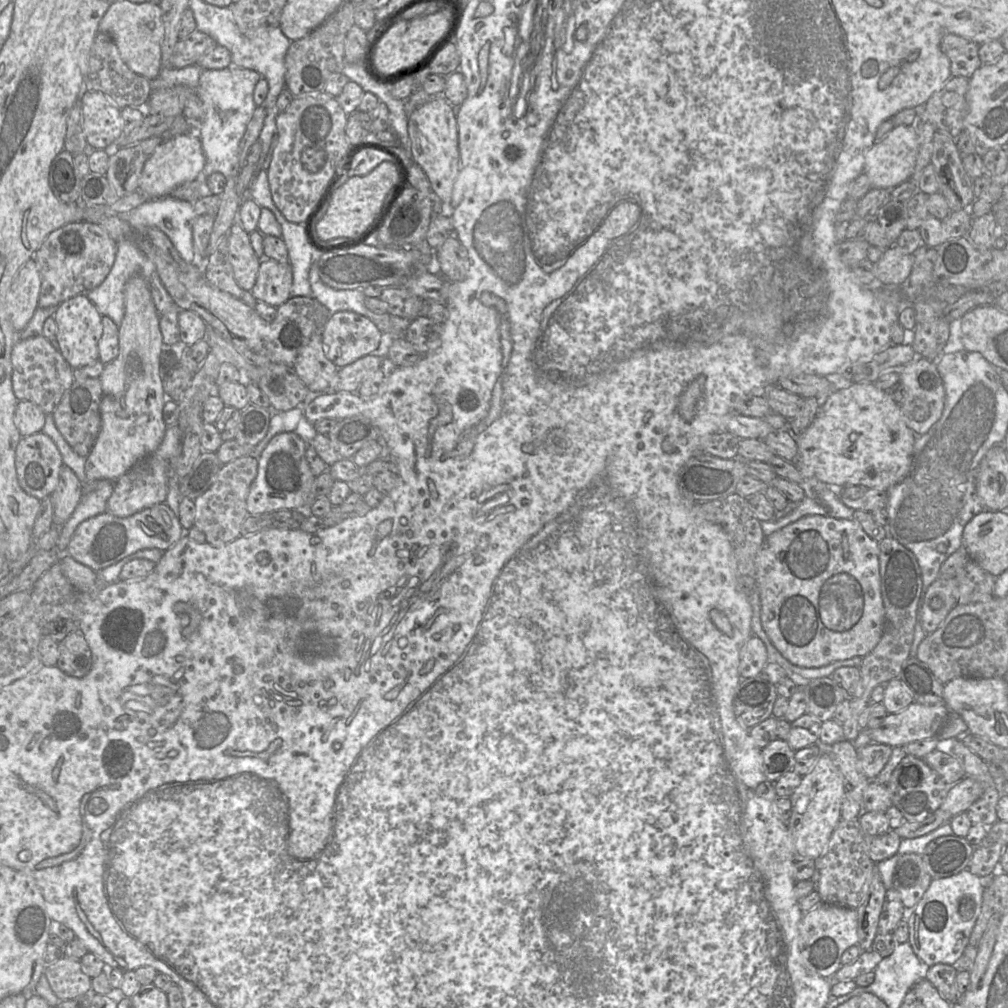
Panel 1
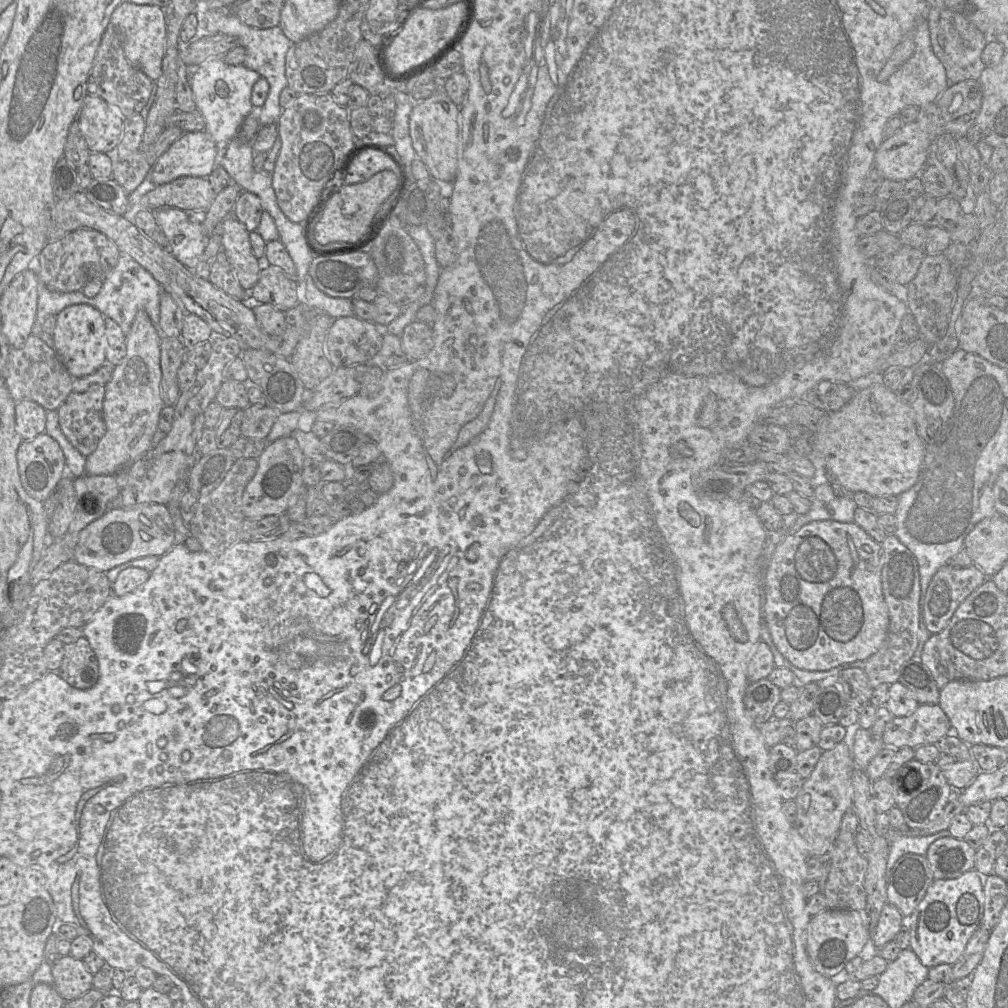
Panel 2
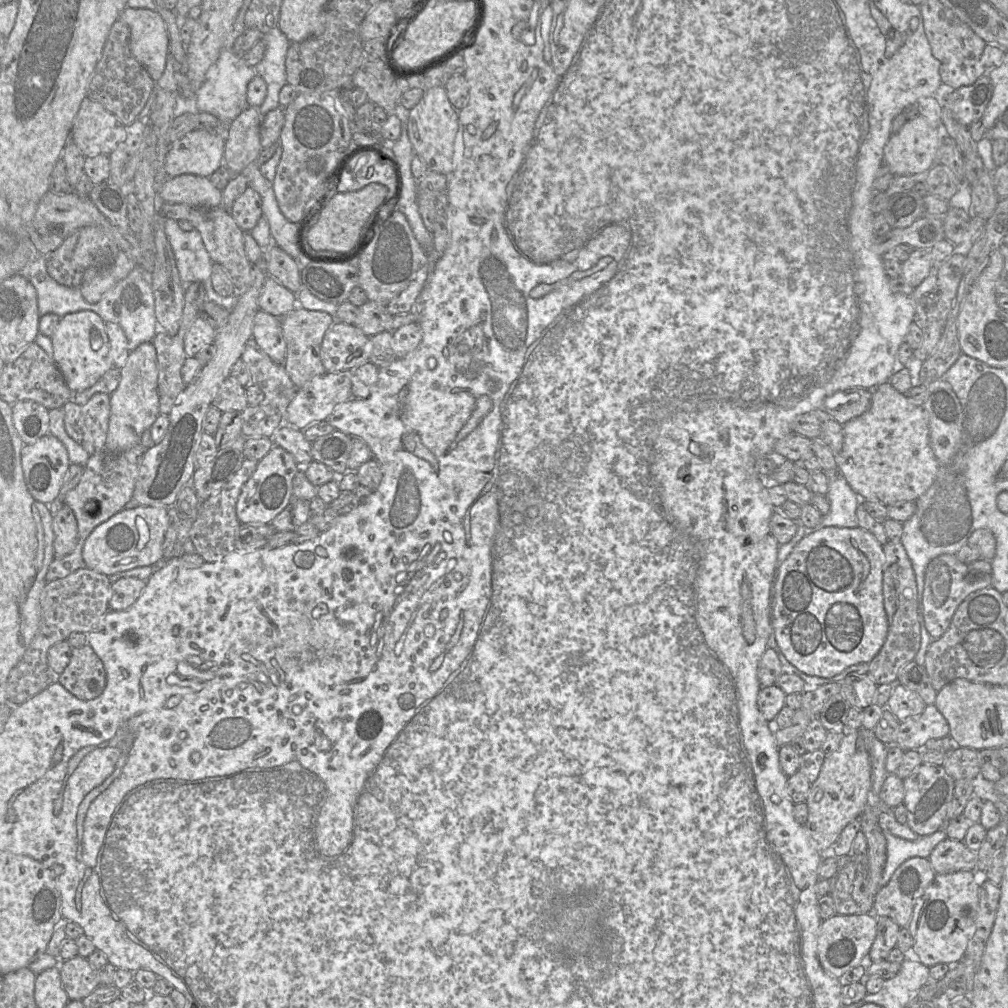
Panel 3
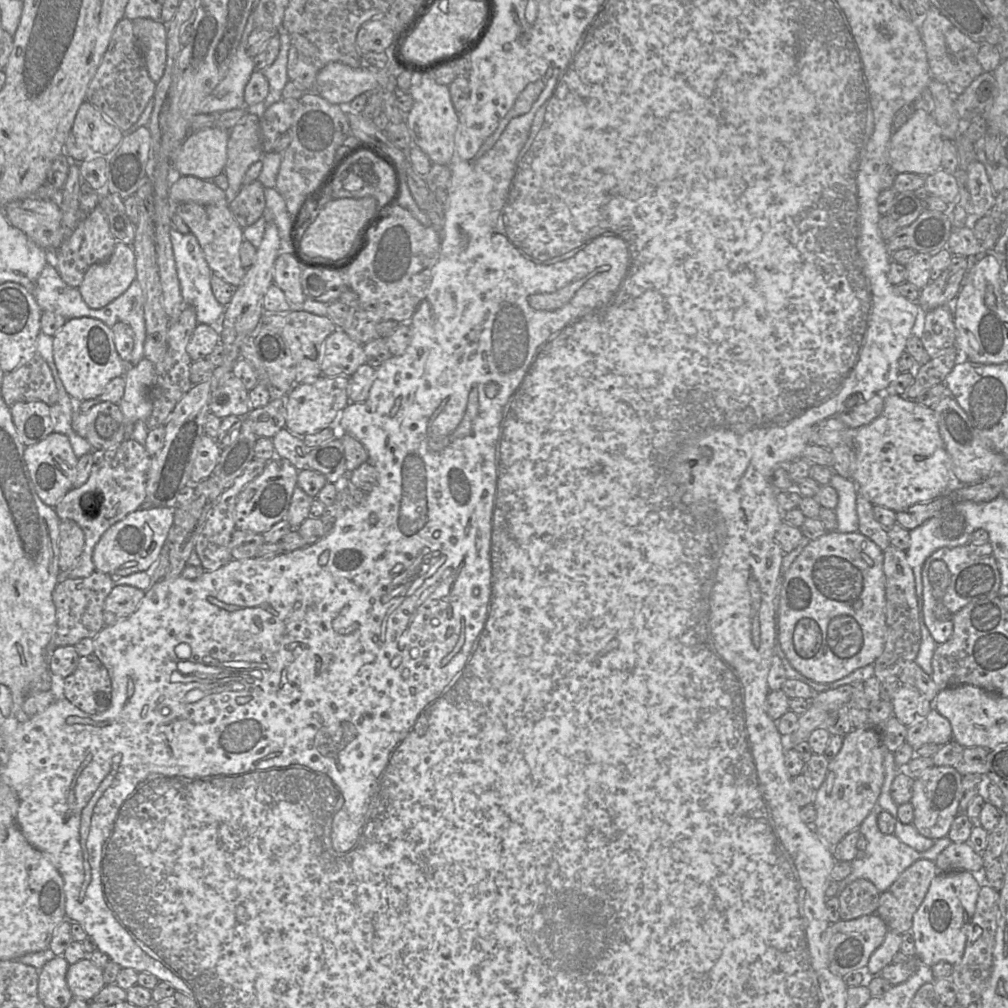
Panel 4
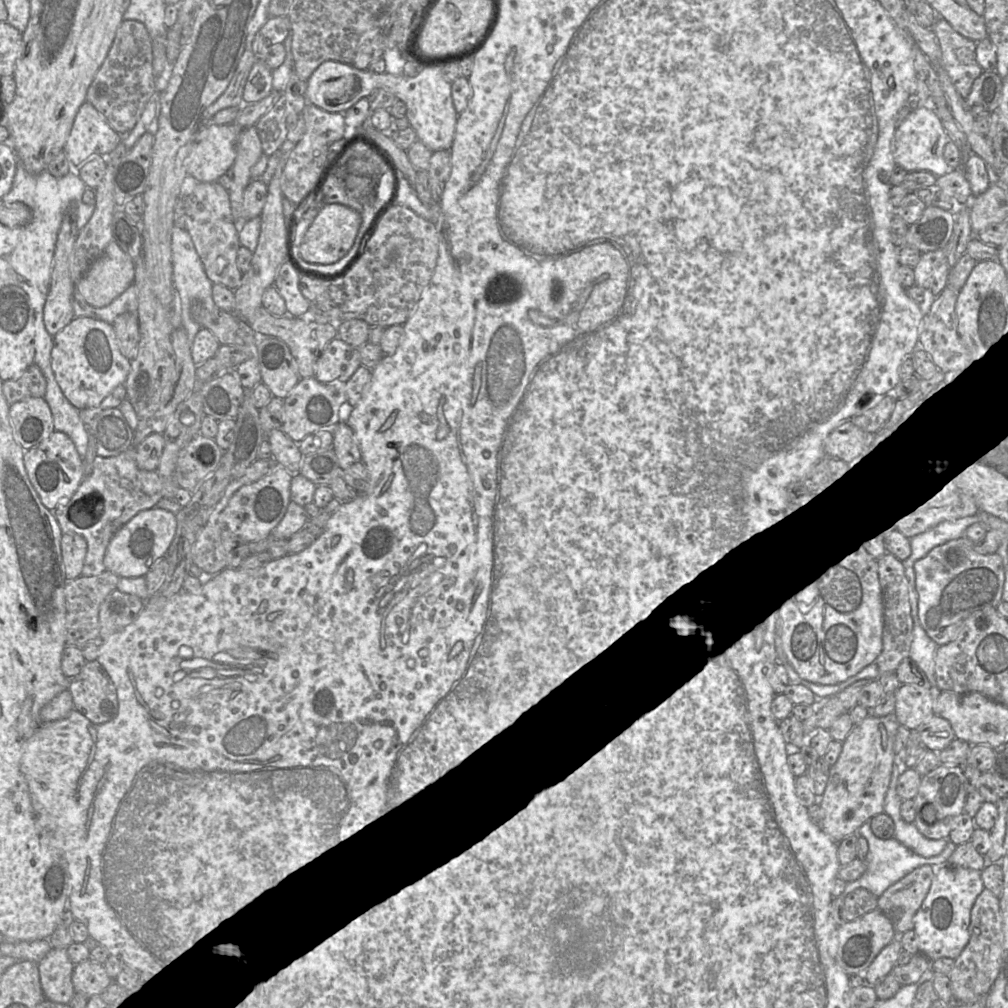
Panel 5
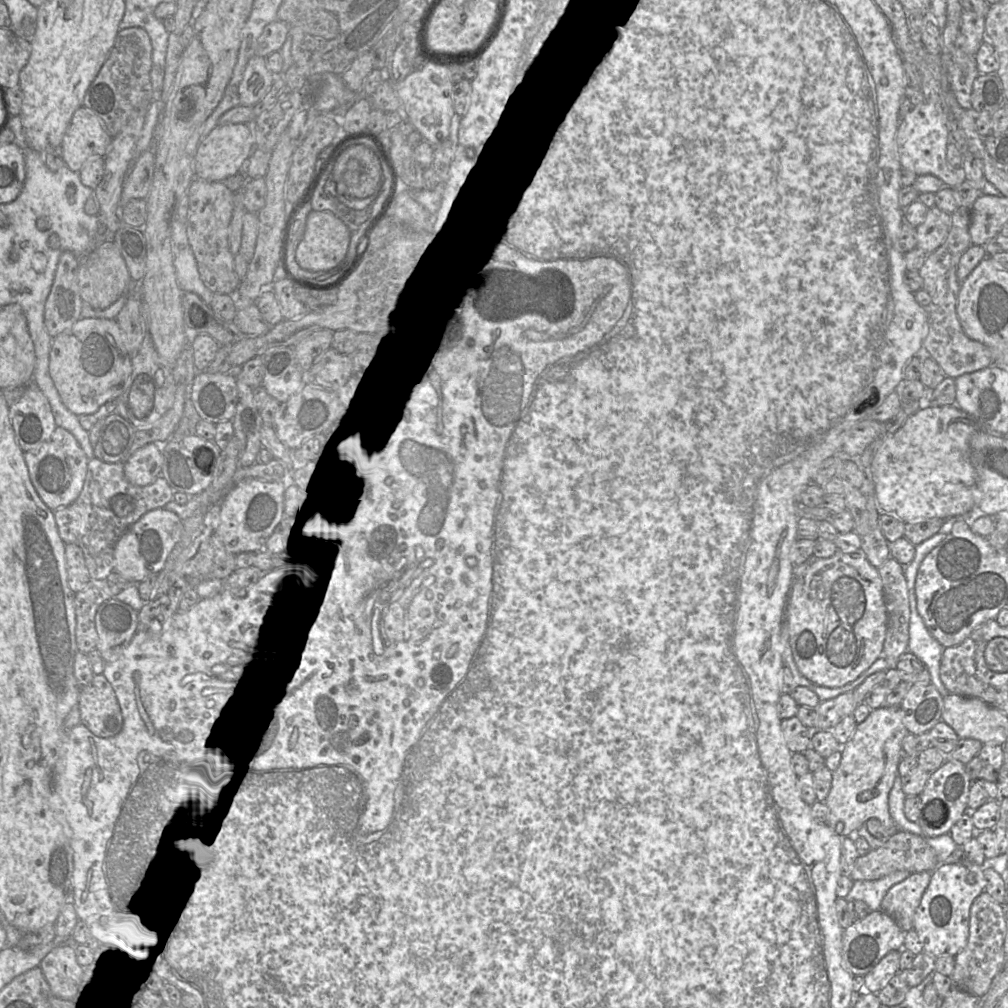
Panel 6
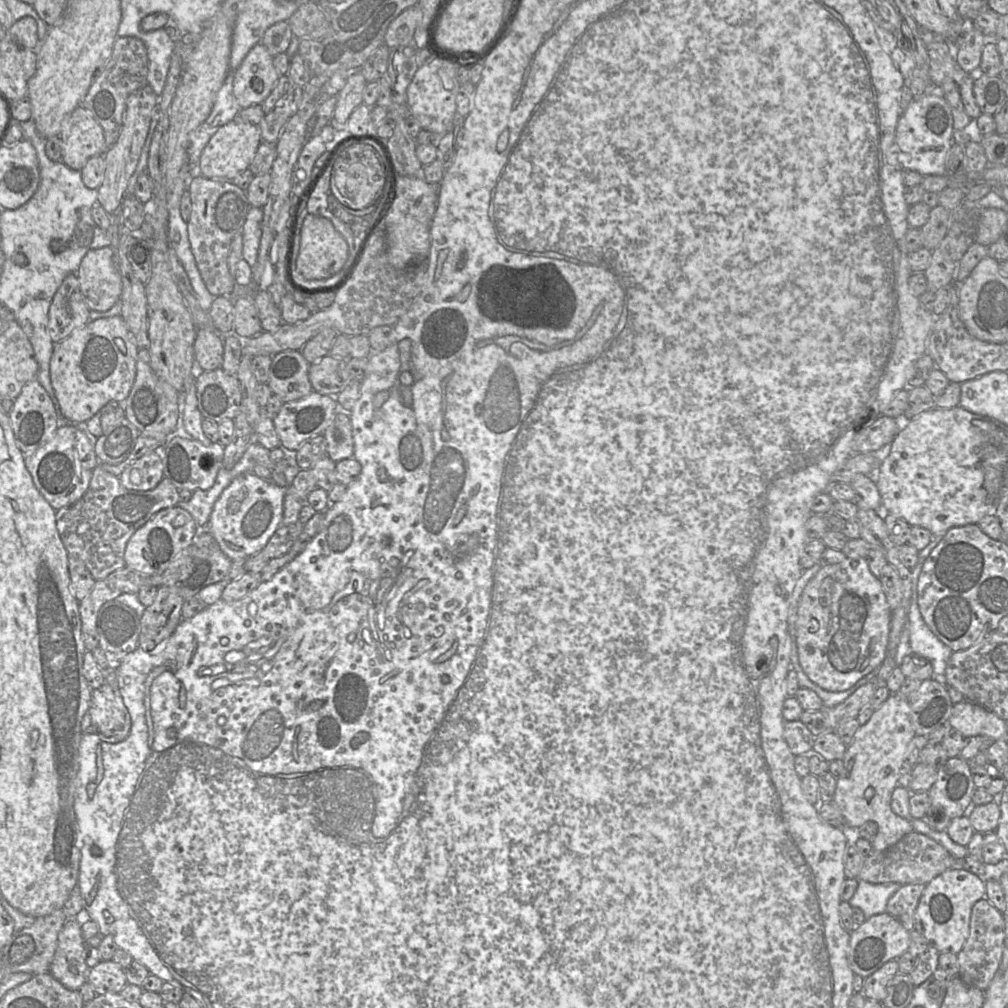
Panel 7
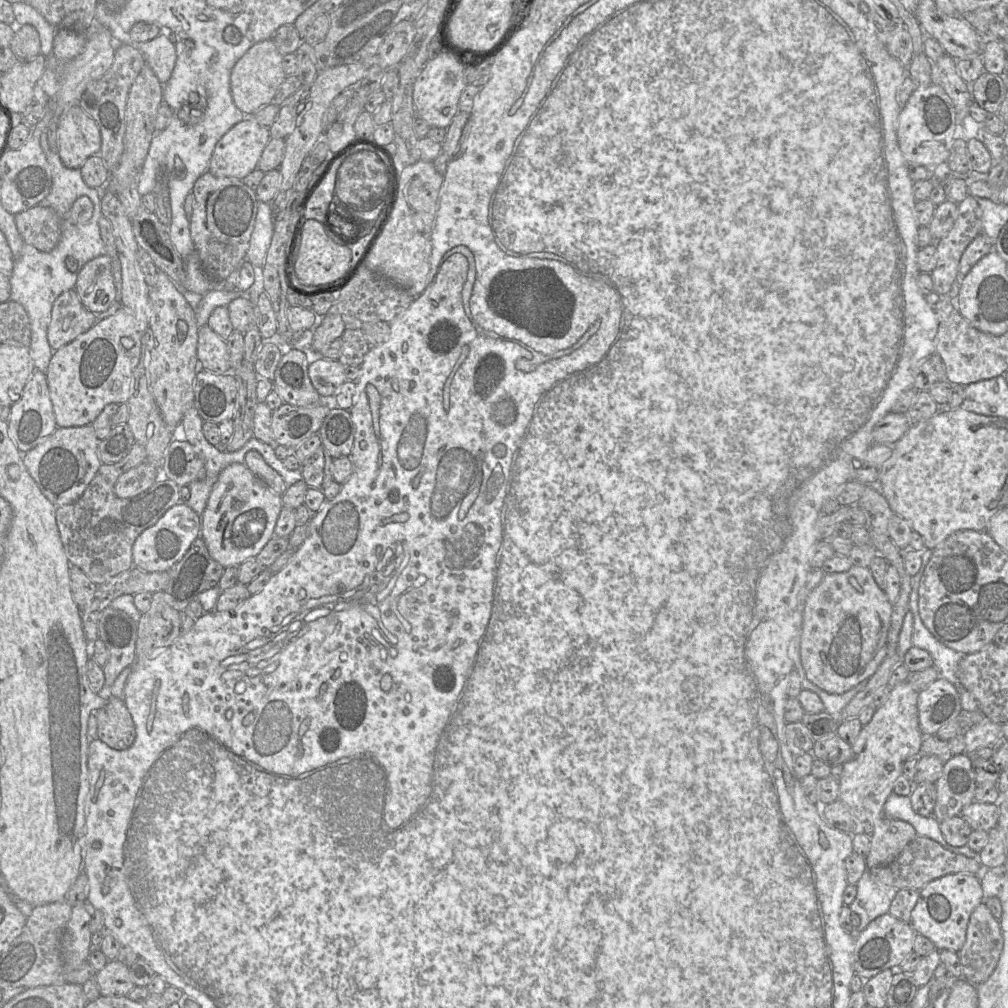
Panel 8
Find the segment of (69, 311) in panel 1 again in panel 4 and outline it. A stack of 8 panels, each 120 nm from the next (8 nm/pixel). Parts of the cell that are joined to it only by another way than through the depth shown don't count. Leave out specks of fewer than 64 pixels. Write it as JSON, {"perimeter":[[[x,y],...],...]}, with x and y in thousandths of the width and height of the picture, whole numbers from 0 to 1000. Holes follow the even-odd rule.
{"perimeter":[[[89,314],[71,315],[64,319],[53,333],[53,355],[59,375],[74,399],[97,394],[111,376],[123,373],[127,365],[116,350],[111,326]]]}

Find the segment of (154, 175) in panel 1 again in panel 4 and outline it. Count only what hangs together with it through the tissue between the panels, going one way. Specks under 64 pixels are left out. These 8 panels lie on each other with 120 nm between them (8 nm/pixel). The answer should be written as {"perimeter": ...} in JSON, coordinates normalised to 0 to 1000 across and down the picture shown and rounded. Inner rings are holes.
{"perimeter":[[[209,126],[188,132],[172,153],[171,169],[175,175],[191,175],[199,179],[209,179],[219,171],[225,161],[227,130]]]}

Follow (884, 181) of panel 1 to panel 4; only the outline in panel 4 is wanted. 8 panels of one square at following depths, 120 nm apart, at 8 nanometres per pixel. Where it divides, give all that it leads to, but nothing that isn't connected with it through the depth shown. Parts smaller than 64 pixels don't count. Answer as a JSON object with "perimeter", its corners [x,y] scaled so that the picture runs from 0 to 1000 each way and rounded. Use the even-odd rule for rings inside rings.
{"perimeter":[[[909,109],[900,121],[886,131],[882,140],[882,165],[890,173],[904,172],[915,175],[927,173],[934,167],[937,136],[926,112]]]}

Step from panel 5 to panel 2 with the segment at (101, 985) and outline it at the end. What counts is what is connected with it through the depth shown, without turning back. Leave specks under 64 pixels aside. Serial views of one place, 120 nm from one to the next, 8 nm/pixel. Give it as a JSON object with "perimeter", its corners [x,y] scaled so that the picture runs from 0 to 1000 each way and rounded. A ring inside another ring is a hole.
{"perimeter":[[[70,947],[62,948],[52,957],[54,978],[66,994],[73,992],[92,980],[92,966],[82,951]]]}

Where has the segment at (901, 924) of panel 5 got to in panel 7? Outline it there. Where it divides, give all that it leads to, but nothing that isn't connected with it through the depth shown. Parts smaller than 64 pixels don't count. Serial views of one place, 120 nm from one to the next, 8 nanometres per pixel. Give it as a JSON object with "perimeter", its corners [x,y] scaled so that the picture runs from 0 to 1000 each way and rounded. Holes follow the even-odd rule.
{"perimeter":[[[918,877],[895,878],[881,893],[879,905],[890,912],[901,924],[907,922],[907,906]]]}

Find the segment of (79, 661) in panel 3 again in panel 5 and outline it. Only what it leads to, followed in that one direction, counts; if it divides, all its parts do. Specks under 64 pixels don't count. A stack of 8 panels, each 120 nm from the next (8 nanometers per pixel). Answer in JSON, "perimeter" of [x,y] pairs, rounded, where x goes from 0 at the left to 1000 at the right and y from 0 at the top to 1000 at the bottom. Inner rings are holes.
{"perimeter":[[[97,655],[85,657],[80,667],[68,674],[73,704],[89,716],[102,719],[117,708],[117,688],[105,664]]]}

